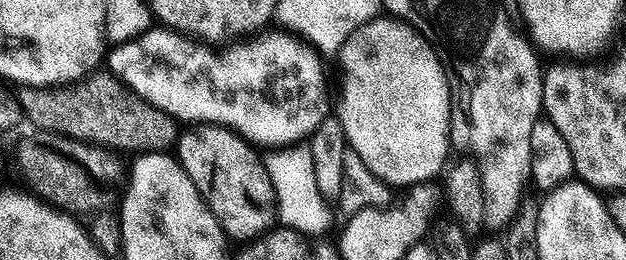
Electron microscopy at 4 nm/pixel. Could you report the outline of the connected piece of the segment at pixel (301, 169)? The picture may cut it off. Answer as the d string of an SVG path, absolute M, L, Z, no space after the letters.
M288 146L284 149L276 149L264 155L266 173L269 174L271 185L274 188L276 217L282 227L291 228L311 238L324 235L323 232L331 224L330 205L326 204L320 191L317 190L317 182L314 177L312 154L305 146Z

